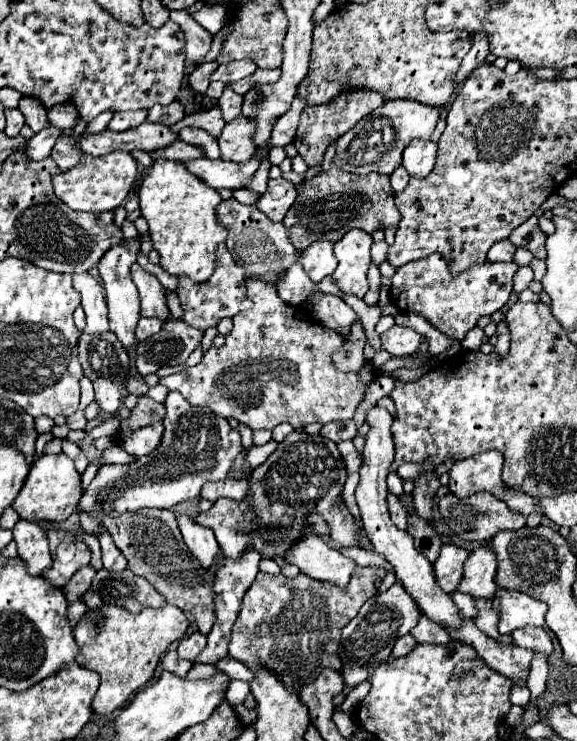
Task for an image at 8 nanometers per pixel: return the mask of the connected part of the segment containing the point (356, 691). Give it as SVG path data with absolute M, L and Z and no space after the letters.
M362 683L362 685L354 687L354 689L346 695L346 701L344 701L342 705L334 707L334 711L352 711L352 707L356 707L358 703L362 703L362 699L366 697L368 689L370 689L370 683Z

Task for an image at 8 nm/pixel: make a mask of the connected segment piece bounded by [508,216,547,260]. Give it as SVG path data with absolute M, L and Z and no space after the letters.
M531 216L522 223L514 233L508 237L516 247L526 247L537 259L545 260L547 251L545 247L547 235L544 234L538 225L538 218Z

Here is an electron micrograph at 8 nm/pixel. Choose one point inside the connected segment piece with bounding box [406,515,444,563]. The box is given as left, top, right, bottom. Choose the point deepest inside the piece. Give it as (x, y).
(427, 540)

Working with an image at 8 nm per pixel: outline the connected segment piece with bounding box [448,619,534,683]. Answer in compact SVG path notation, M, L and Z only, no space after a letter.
M470 619L464 621L462 629L458 629L458 631L448 629L448 633L456 641L470 643L478 651L478 655L486 661L486 665L490 665L492 669L496 669L504 677L510 677L512 683L528 681L530 661L534 657L532 651L504 645L504 643L498 643L496 639L486 637L482 631L478 631L474 621L470 621Z

